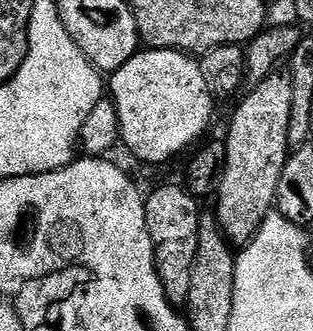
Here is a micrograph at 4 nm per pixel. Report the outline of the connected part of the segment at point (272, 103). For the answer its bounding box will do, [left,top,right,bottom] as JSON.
[217,71,293,247]

